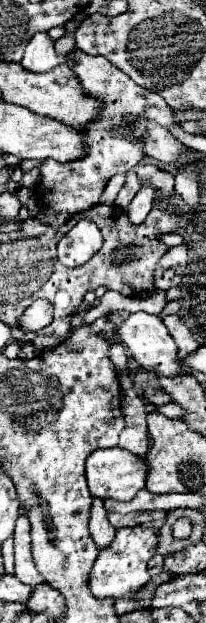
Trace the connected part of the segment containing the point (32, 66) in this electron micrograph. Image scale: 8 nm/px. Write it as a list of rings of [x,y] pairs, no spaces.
[[[38,32],[28,42],[24,58],[20,64],[30,72],[48,72],[58,64],[72,66],[74,64],[74,52],[76,50],[70,50],[68,54],[56,54],[54,40],[46,32]]]

